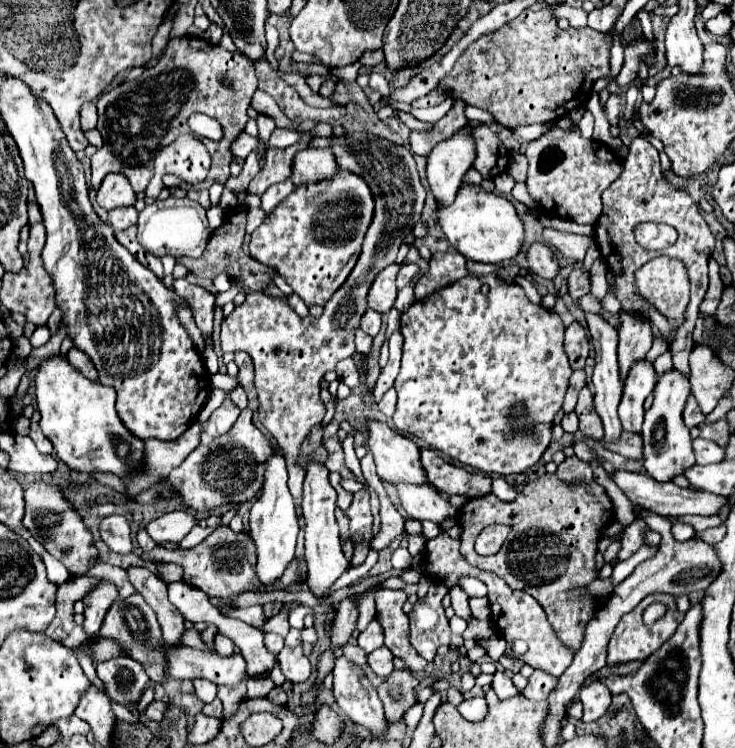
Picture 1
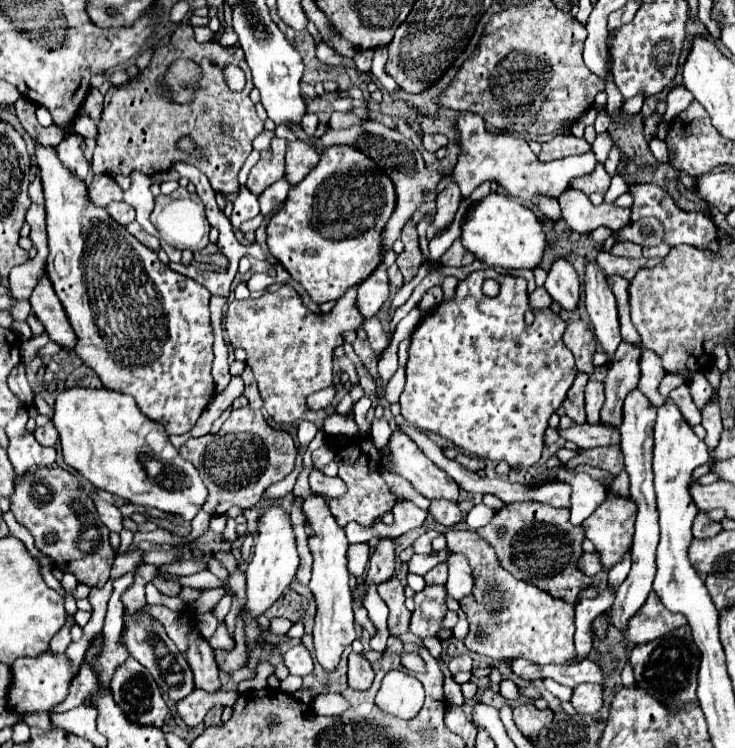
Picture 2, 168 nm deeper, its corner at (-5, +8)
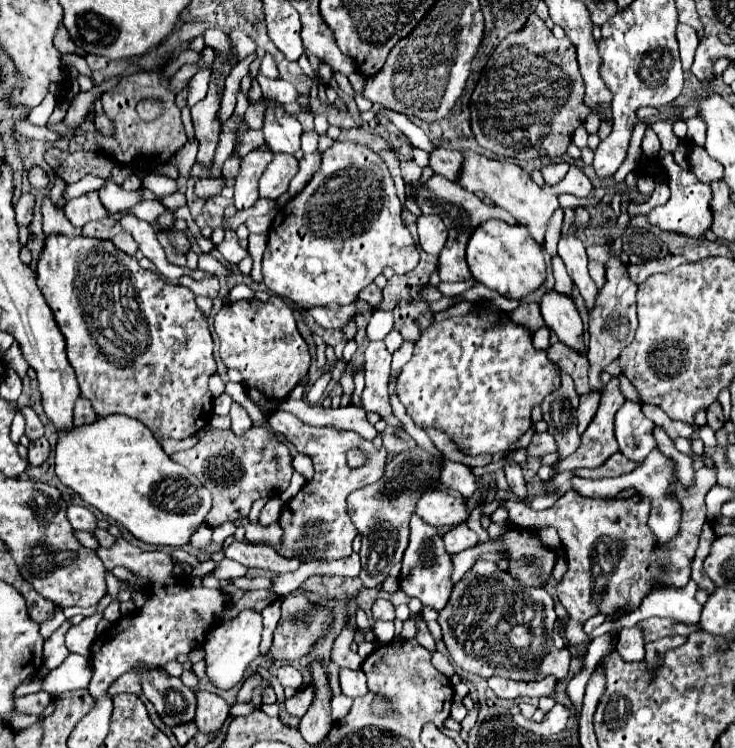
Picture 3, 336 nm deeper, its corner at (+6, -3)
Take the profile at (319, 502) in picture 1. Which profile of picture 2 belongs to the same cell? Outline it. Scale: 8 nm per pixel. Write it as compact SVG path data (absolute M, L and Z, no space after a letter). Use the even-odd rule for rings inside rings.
M313 492L305 498L303 512L309 520L309 528L313 536L309 538L309 548L313 554L313 576L309 588L317 602L315 614L315 628L313 628L313 644L315 644L315 658L327 670L333 670L338 665L343 648L355 640L355 626L353 626L353 598L349 586L349 570L347 570L347 548L349 542L345 538L345 530L333 520L327 500L323 494Z

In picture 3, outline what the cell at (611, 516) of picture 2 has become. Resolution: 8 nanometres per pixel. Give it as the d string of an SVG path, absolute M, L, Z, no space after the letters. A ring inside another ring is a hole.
M702 467L694 473L694 483L683 486L678 482L674 487L676 499L680 499L682 507L682 521L680 521L680 535L668 543L668 547L656 547L656 537L648 531L648 515L650 515L650 503L644 499L644 495L632 495L632 499L588 499L582 495L576 495L576 491L564 493L552 507L544 511L534 511L522 501L504 501L502 507L508 509L510 519L516 527L522 529L542 529L542 527L556 527L560 535L560 543L566 551L568 571L556 585L556 595L564 609L568 611L568 619L564 623L564 635L566 635L566 647L570 649L572 657L584 657L582 653L582 625L592 615L604 613L612 615L616 607L628 607L628 613L634 611L640 605L640 599L648 593L648 587L652 583L668 583L670 587L684 587L690 581L690 563L694 559L694 551L698 547L702 525L706 523L706 505L704 497L708 489L716 485L716 469Z

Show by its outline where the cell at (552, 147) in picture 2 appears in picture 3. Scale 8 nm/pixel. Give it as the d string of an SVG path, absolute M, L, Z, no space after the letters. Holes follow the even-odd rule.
M566 163L542 167L542 175L544 175L544 181L546 181L548 185L556 185L558 181L562 181L562 177L566 175L566 171L568 171L568 165L566 165Z

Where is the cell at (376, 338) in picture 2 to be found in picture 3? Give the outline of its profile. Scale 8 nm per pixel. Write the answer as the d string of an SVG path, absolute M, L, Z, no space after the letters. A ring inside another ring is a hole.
M370 341L366 349L366 387L362 391L362 407L378 413L390 427L398 427L398 419L392 413L388 383L392 354L388 353L384 341Z

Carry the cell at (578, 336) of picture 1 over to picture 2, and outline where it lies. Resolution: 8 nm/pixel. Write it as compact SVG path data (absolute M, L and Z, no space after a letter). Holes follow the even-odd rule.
M573 320L569 322L565 334L563 334L563 342L565 346L573 352L575 356L575 364L581 372L593 372L593 352L595 352L595 336L589 328L589 324L585 324L583 320Z

